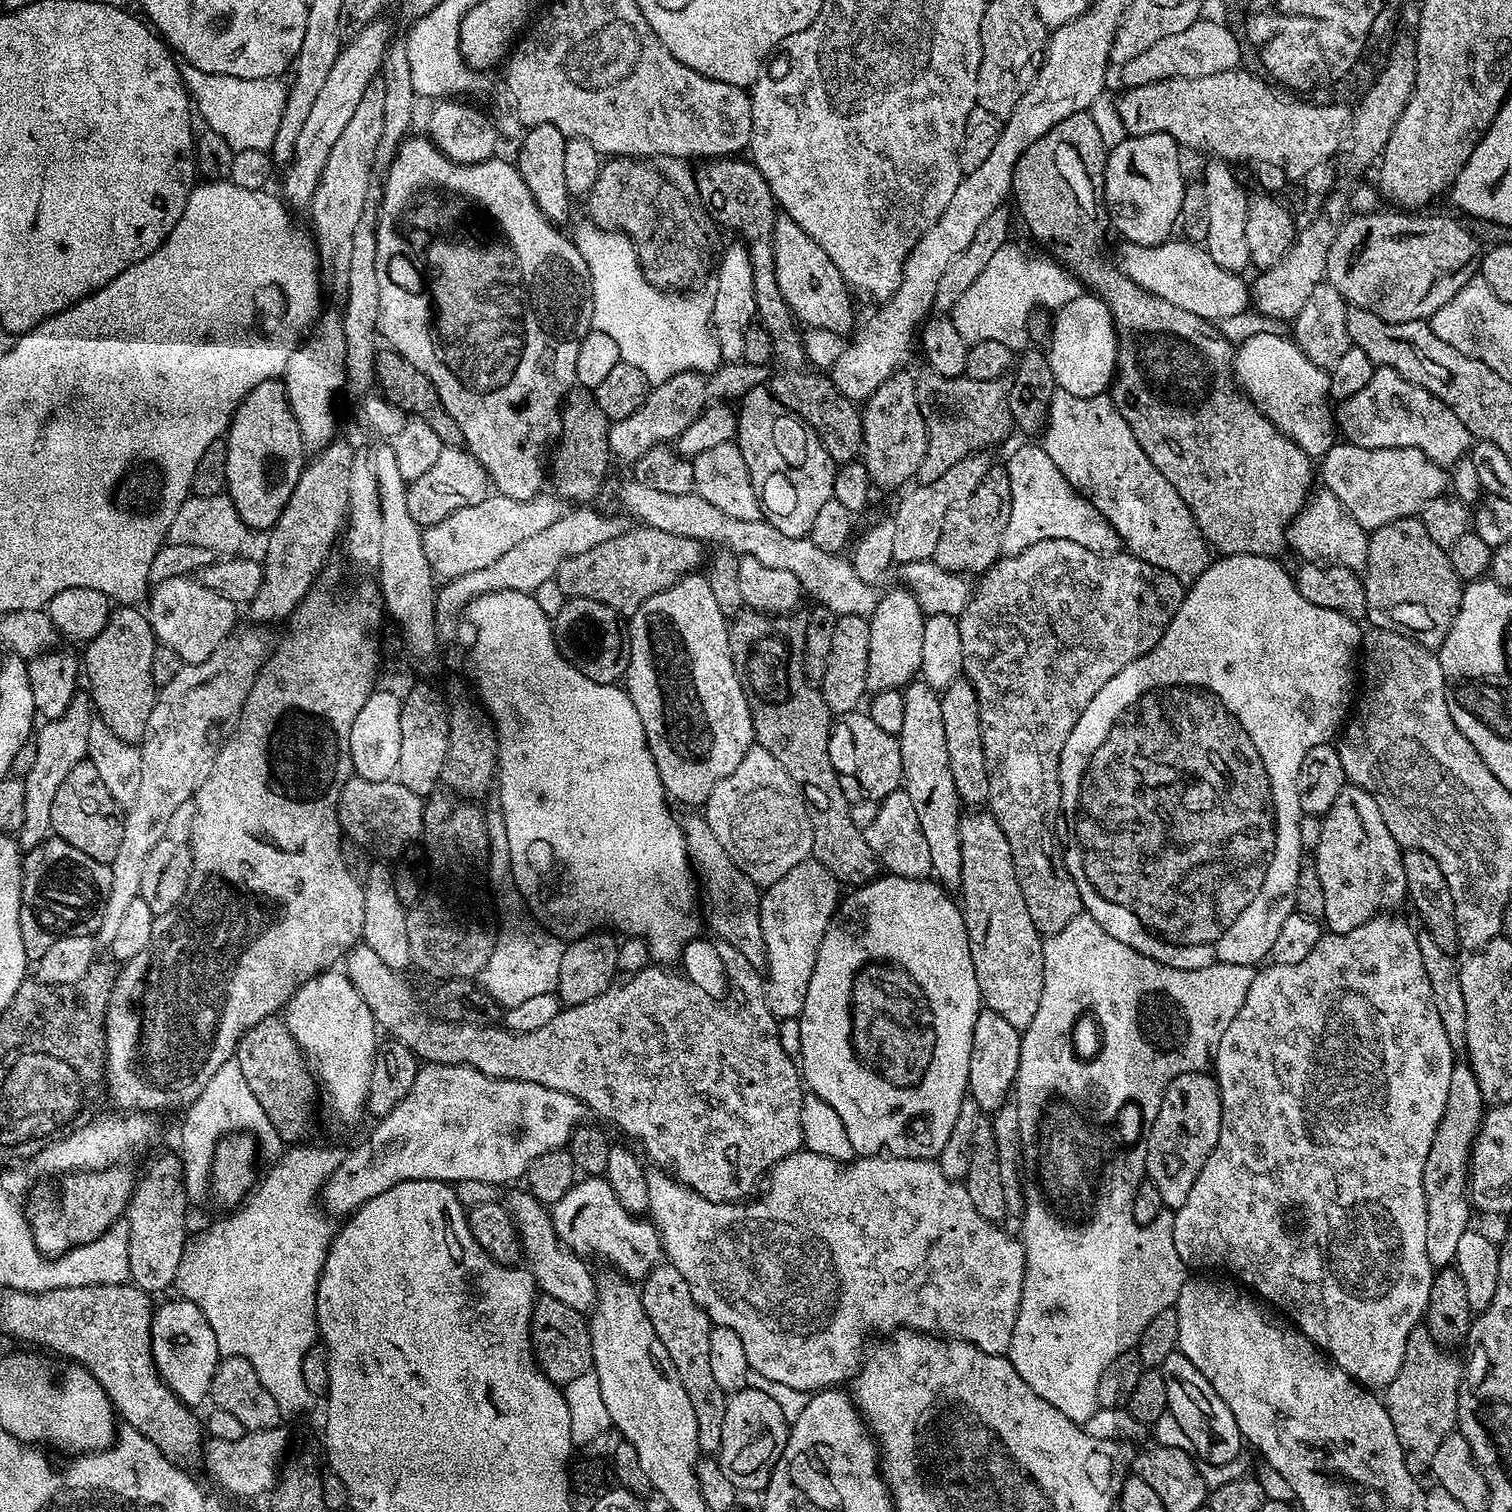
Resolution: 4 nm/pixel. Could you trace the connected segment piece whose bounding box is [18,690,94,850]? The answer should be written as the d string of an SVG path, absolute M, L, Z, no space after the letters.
M80 690L70 702L66 714L62 714L62 718L41 723L41 728L39 725L34 736L36 741L34 766L30 766L30 774L22 777L26 794L26 814L18 833L18 843L21 849L33 848L43 840L49 839L52 832L50 809L54 806L54 794L58 794L58 786L62 786L66 774L74 770L79 760L87 757L87 739L93 719L94 709L90 703L89 693Z

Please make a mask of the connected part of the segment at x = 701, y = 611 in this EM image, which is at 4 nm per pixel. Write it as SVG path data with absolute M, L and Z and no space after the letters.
M689 574L675 580L666 590L646 598L629 620L632 621L626 624L630 646L626 691L638 710L638 718L642 718L648 749L658 766L662 786L675 803L677 800L680 804L703 806L710 798L710 790L738 770L738 762L746 758L756 739L748 699L730 654L729 621L718 610L704 574Z

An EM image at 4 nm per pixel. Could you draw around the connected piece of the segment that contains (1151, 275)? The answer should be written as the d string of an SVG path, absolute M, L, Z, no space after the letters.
M1169 238L1154 246L1138 246L1127 242L1121 245L1118 259L1121 272L1142 286L1142 290L1158 298L1166 298L1166 302L1182 306L1182 310L1190 310L1190 314L1198 314L1198 318L1219 322L1249 307L1250 288L1246 280L1244 284L1245 277L1222 270L1222 266L1210 258L1207 247L1199 243L1183 238Z

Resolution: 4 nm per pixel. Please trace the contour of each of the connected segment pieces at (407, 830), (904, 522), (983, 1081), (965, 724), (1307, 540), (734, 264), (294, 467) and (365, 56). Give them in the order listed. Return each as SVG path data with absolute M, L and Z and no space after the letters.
M353 775L352 779L346 782L346 786L342 786L338 811L343 835L347 839L349 836L349 841L355 842L368 850L373 848L376 852L399 854L404 851L406 846L415 841L412 840L415 836L417 839L424 831L424 800L418 794L406 790L406 786L402 786L400 781L395 778L382 782L370 782L366 778Z
M977 454L962 458L962 462L950 466L950 470L942 474L942 478L929 484L920 484L909 496L901 498L896 513L891 517L894 522L894 561L897 565L922 562L935 557L946 514L954 505L970 498L970 494L978 490L978 482L982 482L990 467L990 461L986 457L987 455Z
M981 1007L978 1022L974 1022L974 1038L970 1046L970 1074L968 1096L978 1102L981 1113L995 1114L1009 1099L1018 1074L1021 1029L1010 1026L1006 1018L994 1014L994 1010Z
M963 678L950 682L940 692L942 702L942 722L946 725L946 751L950 757L950 774L954 778L954 786L958 790L961 801L968 806L987 805L990 794L990 774L986 770L986 754L982 746L982 726L978 710L978 694L974 694L974 686Z
M1320 486L1309 495L1304 509L1288 523L1287 547L1293 548L1301 556L1299 559L1309 564L1327 562L1360 574L1368 564L1368 538L1369 533L1358 526L1358 522L1342 506L1342 502L1338 502L1328 488Z
M740 242L730 245L722 254L712 290L712 331L719 344L721 359L737 363L744 357L745 332L755 321L757 302L754 297L754 274L747 247Z
M283 379L258 382L236 406L226 433L226 494L249 529L272 528L282 514L306 463L298 422L288 405Z
M381 18L368 24L366 30L362 30L362 34L347 41L341 47L338 58L334 58L334 67L322 85L322 90L314 101L314 107L310 110L301 133L298 134L298 146L294 146L292 163L283 169L282 196L293 209L300 208L303 204L304 207L311 205L314 190L326 166L326 158L330 158L330 149L334 142L338 142L338 138L342 138L342 130L346 130L358 101L361 100L362 94L366 94L366 86L370 86L370 82L377 79L378 73L384 67L384 55L390 47L386 21L387 19Z

